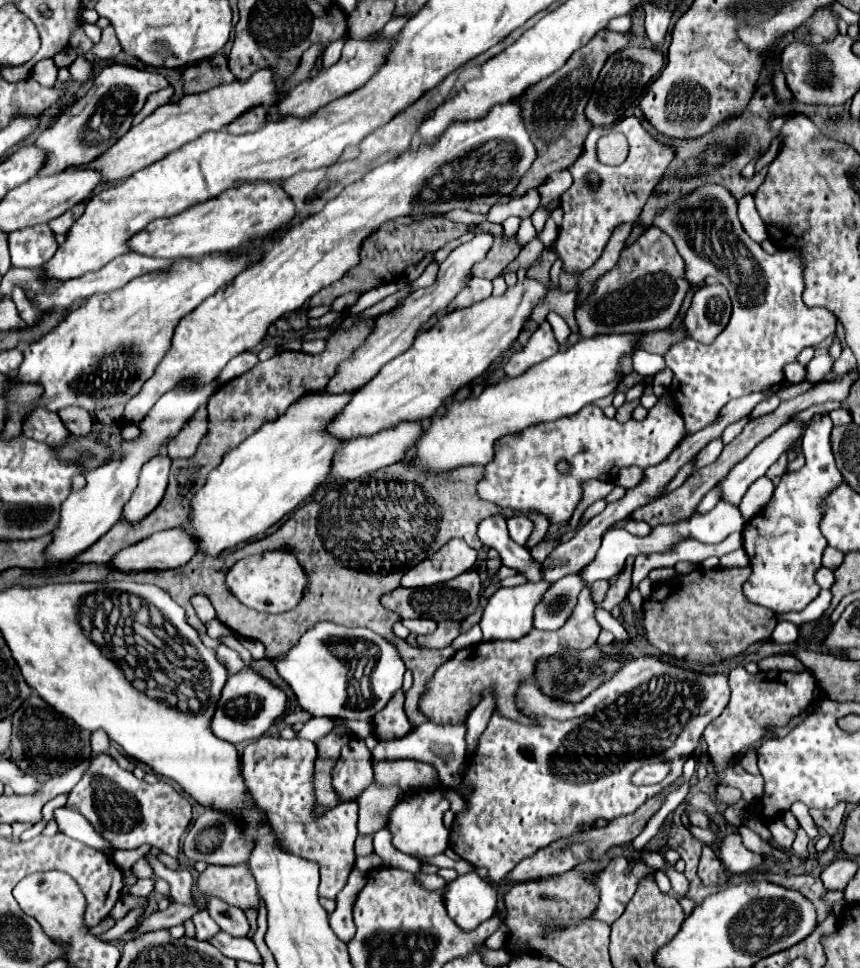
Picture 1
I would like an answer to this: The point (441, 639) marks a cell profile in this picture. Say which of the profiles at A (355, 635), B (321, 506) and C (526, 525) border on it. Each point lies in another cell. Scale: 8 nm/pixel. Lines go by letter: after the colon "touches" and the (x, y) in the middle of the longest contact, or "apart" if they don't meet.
A: apart
B: touches (436, 648)
C: apart

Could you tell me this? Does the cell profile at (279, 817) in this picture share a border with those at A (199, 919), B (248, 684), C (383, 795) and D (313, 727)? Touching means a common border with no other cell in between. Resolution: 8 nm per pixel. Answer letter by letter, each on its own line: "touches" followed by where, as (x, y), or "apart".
A: apart
B: touches (257, 738)
C: touches (358, 817)
D: touches (306, 739)

